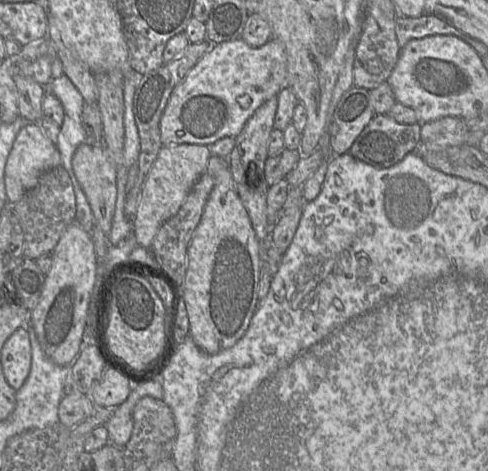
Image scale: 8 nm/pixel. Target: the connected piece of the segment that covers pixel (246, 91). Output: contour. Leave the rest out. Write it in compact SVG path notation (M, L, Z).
M241 38L212 44L173 89L160 120L160 139L163 146L179 144L210 145L224 137L237 137L248 119L264 102L278 95L286 85L287 55L284 45L271 38L261 47L253 48Z

